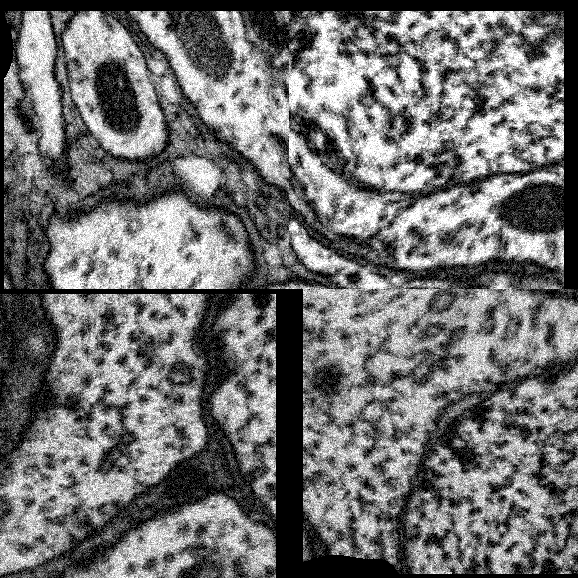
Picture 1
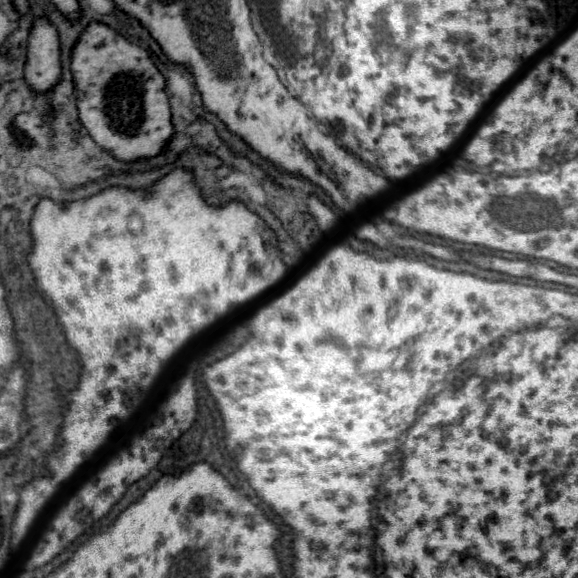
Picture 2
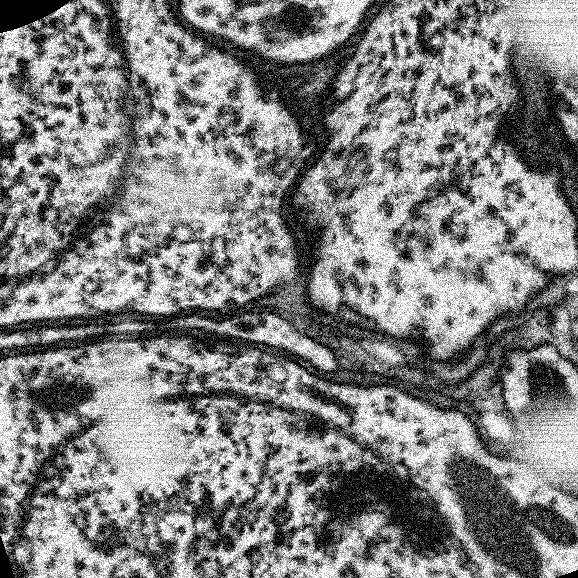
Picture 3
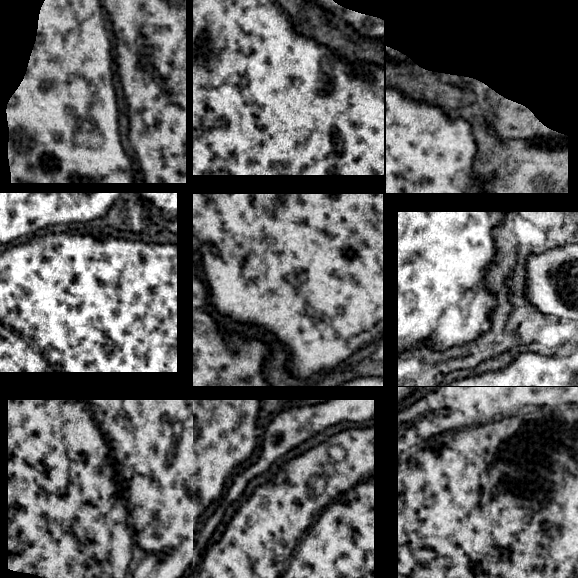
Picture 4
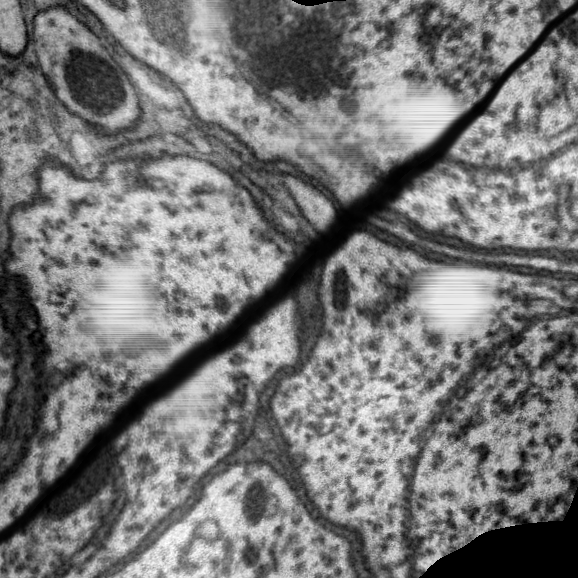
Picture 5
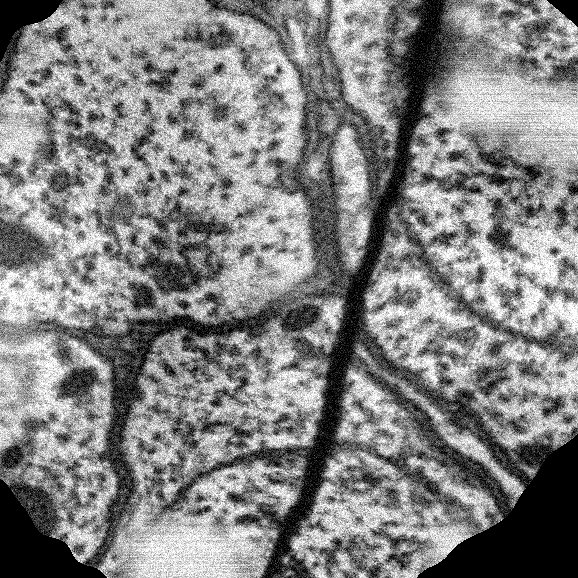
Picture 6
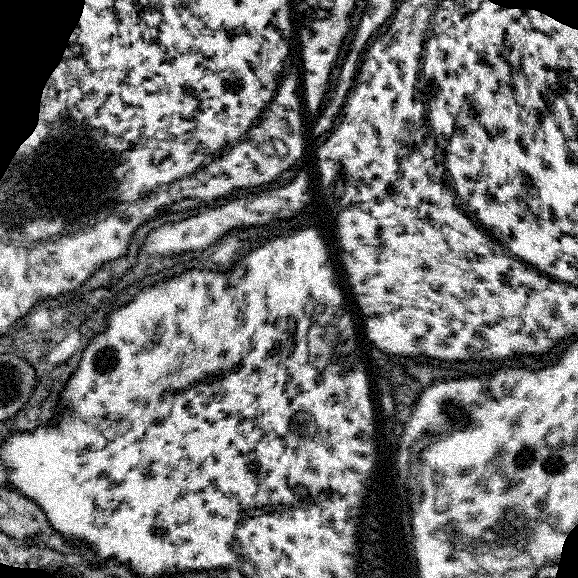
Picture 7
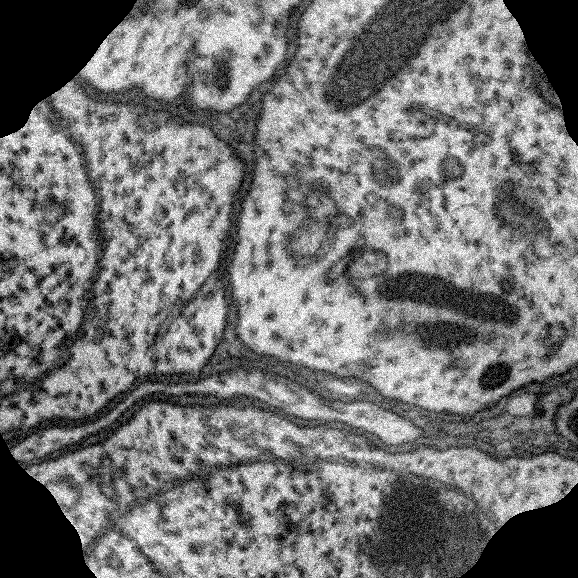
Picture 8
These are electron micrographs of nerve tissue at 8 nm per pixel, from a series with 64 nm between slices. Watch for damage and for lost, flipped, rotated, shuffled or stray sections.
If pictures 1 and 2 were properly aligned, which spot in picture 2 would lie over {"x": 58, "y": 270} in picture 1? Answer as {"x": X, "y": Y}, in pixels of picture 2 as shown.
{"x": 52, "y": 266}

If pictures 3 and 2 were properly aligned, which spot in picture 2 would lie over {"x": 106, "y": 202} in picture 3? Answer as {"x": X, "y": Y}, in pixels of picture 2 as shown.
{"x": 446, "y": 388}

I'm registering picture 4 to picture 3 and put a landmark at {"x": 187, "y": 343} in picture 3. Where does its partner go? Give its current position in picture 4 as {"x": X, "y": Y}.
{"x": 257, "y": 498}

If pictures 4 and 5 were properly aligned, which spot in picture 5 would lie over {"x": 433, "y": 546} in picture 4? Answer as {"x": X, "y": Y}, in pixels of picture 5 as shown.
{"x": 424, "y": 86}

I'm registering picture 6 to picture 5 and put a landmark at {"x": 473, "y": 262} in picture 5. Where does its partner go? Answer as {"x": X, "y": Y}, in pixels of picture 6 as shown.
{"x": 371, "y": 370}

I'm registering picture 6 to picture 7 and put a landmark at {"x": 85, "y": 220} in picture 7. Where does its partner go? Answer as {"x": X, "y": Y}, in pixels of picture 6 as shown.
{"x": 398, "y": 73}

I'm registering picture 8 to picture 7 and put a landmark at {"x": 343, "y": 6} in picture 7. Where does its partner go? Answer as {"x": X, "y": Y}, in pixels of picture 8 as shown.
{"x": 71, "y": 463}

